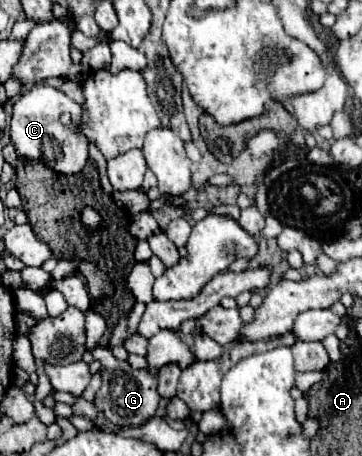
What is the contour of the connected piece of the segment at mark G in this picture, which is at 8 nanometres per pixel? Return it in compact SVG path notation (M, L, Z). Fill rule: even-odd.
M96 347L92 355L96 361L100 361L100 373L102 373L102 387L98 389L94 399L98 411L102 411L108 421L120 427L138 427L148 419L152 419L160 403L160 395L156 391L158 379L150 375L148 369L132 369L128 361L114 359L110 349Z

